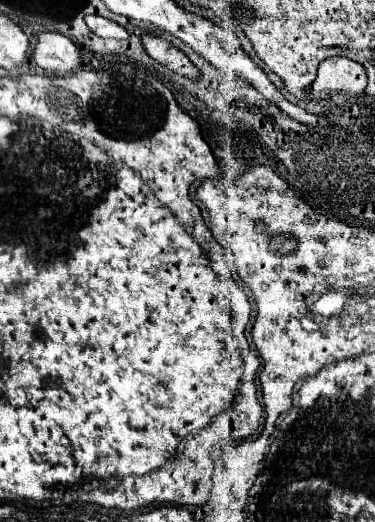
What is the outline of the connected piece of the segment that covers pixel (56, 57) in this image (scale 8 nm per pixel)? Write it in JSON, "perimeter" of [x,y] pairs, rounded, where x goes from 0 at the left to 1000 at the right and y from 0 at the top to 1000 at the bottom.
{"perimeter":[[[120,61],[88,96],[88,115],[125,142],[173,146],[216,126],[211,92],[157,61]]]}

